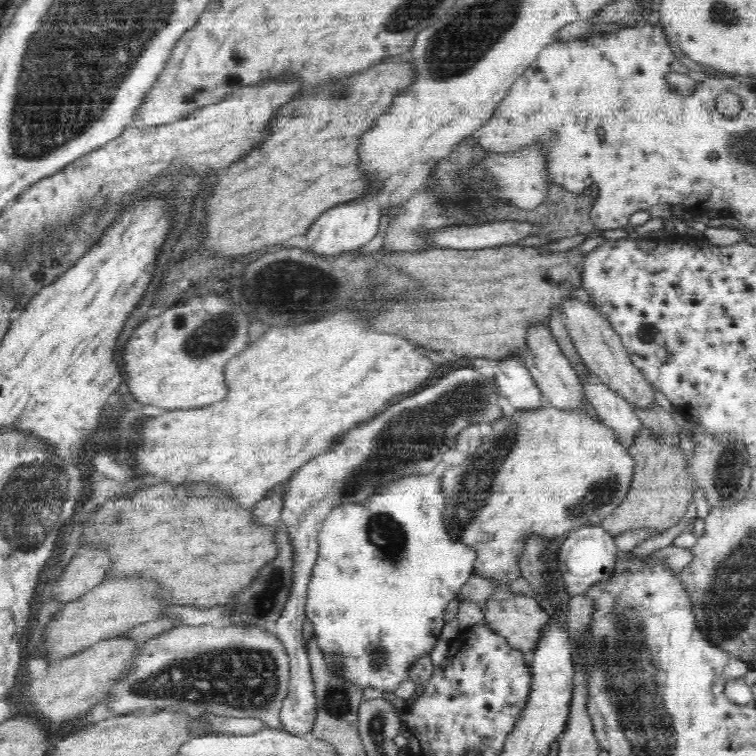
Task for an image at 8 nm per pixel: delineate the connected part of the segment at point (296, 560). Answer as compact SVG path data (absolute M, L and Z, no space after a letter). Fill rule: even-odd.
M495 375L460 382L452 386L452 390L450 378L442 378L434 386L384 406L370 419L343 432L329 450L312 458L291 477L279 519L284 539L292 549L291 580L286 604L273 629L283 641L289 656L288 694L278 714L282 730L294 736L304 736L313 731L318 720L315 682L302 640L302 625L306 588L316 560L317 540L324 520L332 510L346 504L364 506L368 499L398 480L434 475L440 469L443 454L455 448L462 431L484 422L492 425L504 417L500 395Z

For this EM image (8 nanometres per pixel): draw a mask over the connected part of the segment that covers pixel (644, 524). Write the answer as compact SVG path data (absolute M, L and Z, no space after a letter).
M644 428L639 436L640 442L634 448L627 450L630 460L633 461L632 481L628 486L628 492L621 500L621 504L610 514L600 527L609 535L620 536L624 532L664 532L679 524L687 512L688 502L692 501L692 495L696 487L685 467L685 458L682 450L675 451L673 448L653 442L652 437Z

